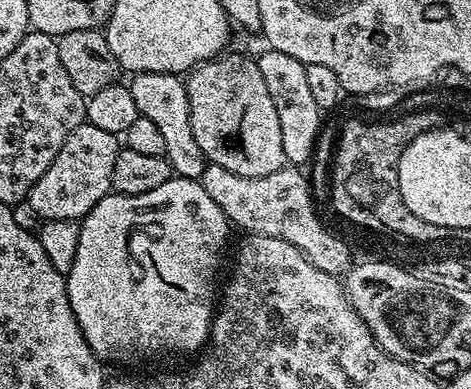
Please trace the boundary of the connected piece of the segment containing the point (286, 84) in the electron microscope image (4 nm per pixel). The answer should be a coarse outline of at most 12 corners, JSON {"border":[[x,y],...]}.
{"border":[[273,48],[255,61],[274,98],[284,159],[304,166],[322,119],[306,66]]}

